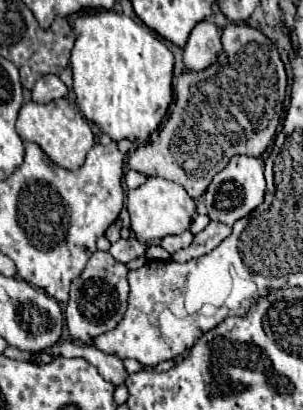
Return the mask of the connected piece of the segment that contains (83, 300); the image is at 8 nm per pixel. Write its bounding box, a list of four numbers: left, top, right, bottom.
[66,251,128,343]

